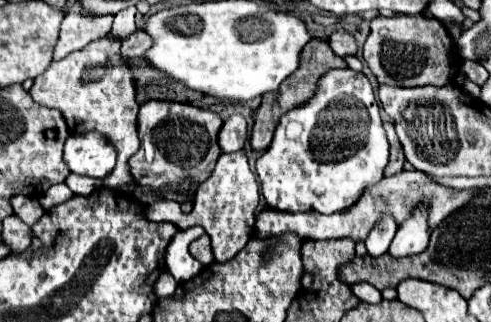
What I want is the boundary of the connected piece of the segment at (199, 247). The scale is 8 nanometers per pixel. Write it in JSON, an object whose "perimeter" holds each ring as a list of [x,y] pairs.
{"perimeter":[[[201,235],[199,239],[195,239],[195,241],[189,245],[189,253],[191,253],[197,261],[201,261],[201,263],[205,263],[205,265],[211,265],[211,263],[213,263],[213,253],[211,253],[211,239],[209,239],[209,235]]]}

